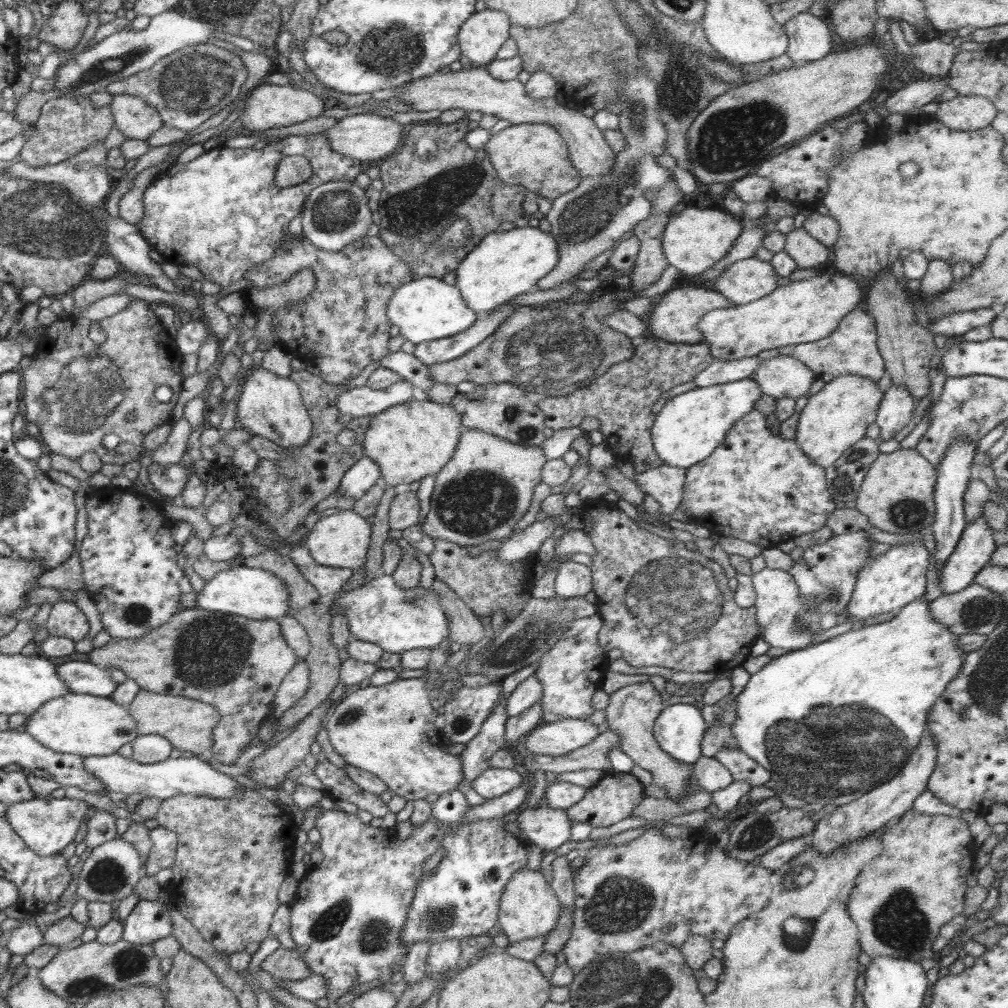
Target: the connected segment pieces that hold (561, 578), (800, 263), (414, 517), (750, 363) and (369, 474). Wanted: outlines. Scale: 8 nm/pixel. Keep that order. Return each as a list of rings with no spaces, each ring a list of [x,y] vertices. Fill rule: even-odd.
[[[566,561],[558,566],[555,579],[555,591],[558,597],[583,597],[592,592],[591,567],[587,565]]]
[[[802,228],[787,234],[785,252],[800,269],[812,269],[828,259],[830,250]]]
[[[400,488],[389,508],[389,525],[394,530],[404,530],[418,524],[419,500],[416,491]]]
[[[744,357],[738,360],[716,359],[696,375],[694,381],[696,386],[706,388],[715,384],[726,384],[737,380],[752,378],[761,361],[756,357]]]
[[[364,455],[344,474],[336,493],[340,497],[359,499],[366,491],[379,482],[381,477],[382,474],[378,463]]]

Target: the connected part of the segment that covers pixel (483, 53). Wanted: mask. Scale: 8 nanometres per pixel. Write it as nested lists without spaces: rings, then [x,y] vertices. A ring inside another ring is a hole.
[[[500,10],[474,12],[457,34],[461,54],[479,65],[492,62],[502,44],[510,38],[510,26],[508,15]]]

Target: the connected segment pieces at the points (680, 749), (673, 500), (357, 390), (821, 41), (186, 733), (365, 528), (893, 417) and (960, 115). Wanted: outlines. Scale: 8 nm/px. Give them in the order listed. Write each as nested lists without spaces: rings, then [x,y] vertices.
[[[672,704],[662,710],[653,726],[658,747],[688,766],[702,756],[701,743],[706,730],[698,704]]]
[[[664,464],[659,468],[652,468],[642,473],[636,473],[636,484],[645,494],[650,494],[656,502],[661,504],[664,516],[676,512],[686,484],[687,470]]]
[[[402,379],[402,381],[378,390],[368,385],[352,388],[338,396],[336,405],[340,412],[350,413],[353,417],[361,417],[376,415],[384,412],[386,408],[404,404],[410,400],[414,400],[412,383]]]
[[[810,12],[794,16],[783,25],[788,36],[786,54],[798,64],[828,56],[834,50],[834,31],[830,30],[829,24],[828,20],[822,20]]]
[[[141,689],[127,707],[135,719],[139,736],[154,734],[166,738],[174,749],[186,755],[199,755],[213,748],[214,728],[222,721],[220,712],[210,704],[182,696],[150,692]]]
[[[348,509],[318,519],[301,544],[306,546],[306,550],[318,564],[357,570],[365,564],[371,542],[371,526],[362,515]]]
[[[892,384],[882,395],[875,423],[880,428],[879,442],[892,440],[914,416],[916,399],[898,384]]]
[[[958,95],[952,100],[938,101],[936,119],[957,131],[975,131],[990,127],[996,118],[996,107],[983,96]]]

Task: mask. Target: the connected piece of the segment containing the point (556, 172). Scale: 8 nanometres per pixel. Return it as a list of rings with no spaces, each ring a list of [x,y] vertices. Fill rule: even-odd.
[[[546,123],[510,125],[497,134],[490,134],[489,142],[483,148],[500,180],[509,185],[522,185],[545,199],[553,201],[570,193],[581,180],[562,135]]]

